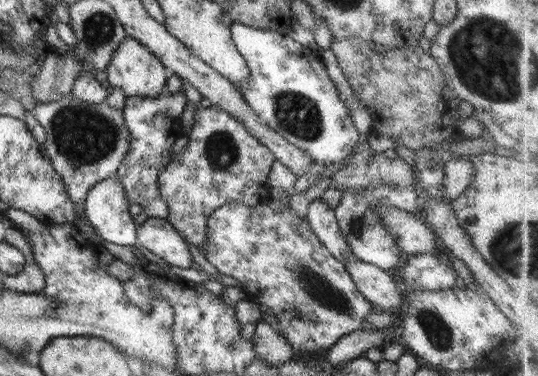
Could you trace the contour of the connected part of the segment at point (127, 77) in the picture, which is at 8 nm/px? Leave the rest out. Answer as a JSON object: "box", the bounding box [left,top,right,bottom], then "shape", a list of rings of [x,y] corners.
{"box":[105,36,169,98],"shape":[[[126,36],[121,45],[113,51],[111,62],[105,69],[107,79],[105,84],[109,89],[121,89],[128,97],[146,96],[157,98],[166,89],[166,80],[169,75],[168,68],[163,66],[149,49],[141,45],[131,36]]]}

